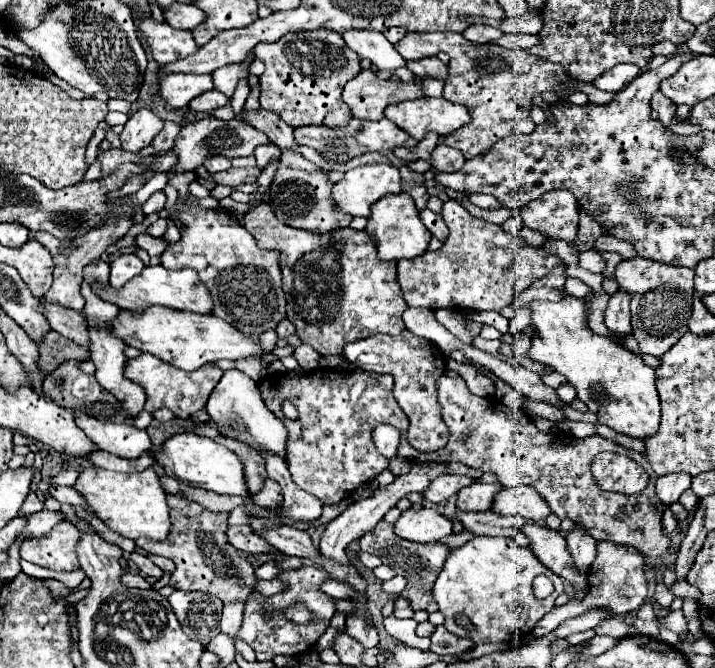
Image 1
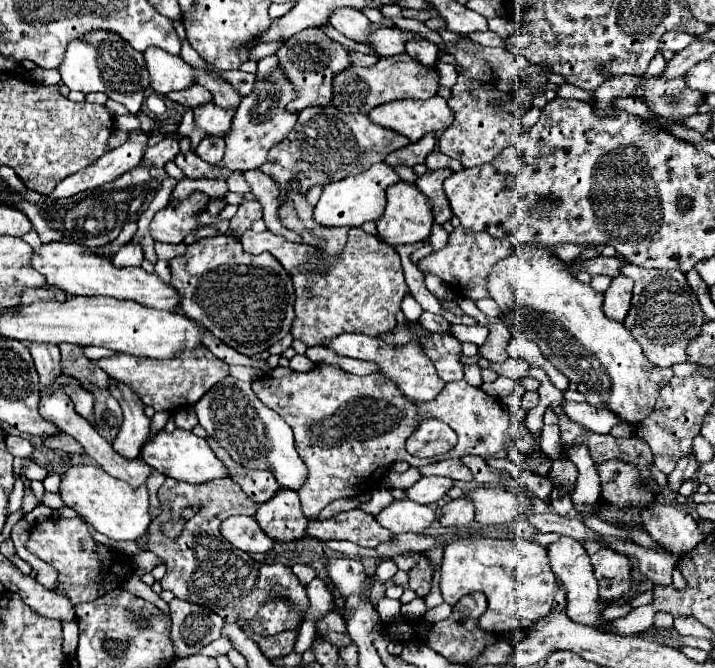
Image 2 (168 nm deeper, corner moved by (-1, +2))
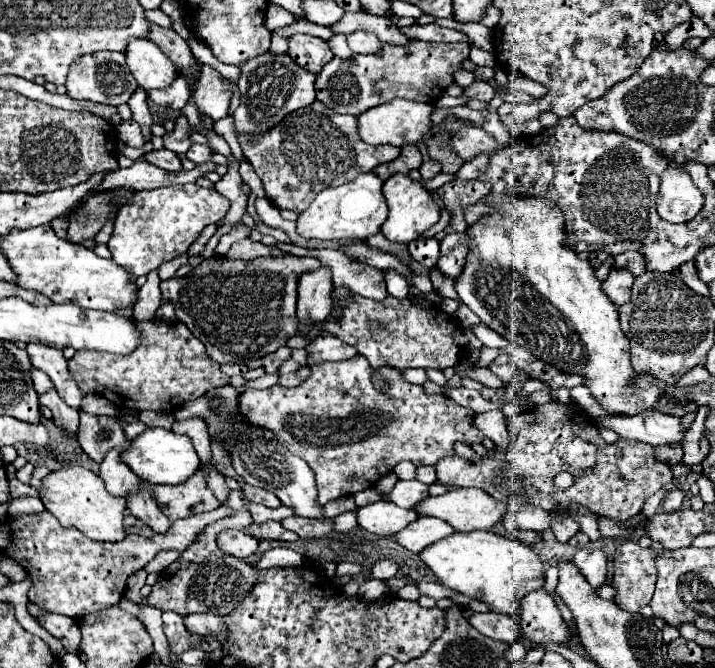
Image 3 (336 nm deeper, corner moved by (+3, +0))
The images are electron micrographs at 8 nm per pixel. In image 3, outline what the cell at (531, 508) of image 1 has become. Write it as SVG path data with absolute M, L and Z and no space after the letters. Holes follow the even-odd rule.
M454 488L448 490L442 496L428 496L414 508L422 516L436 516L446 520L454 530L458 532L474 532L474 530L490 530L496 522L500 522L506 516L506 504L492 498L488 492L480 488Z

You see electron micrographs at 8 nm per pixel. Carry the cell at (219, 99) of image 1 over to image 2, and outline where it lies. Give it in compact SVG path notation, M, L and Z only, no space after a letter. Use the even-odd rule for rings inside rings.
M194 84L194 86L188 86L186 90L170 92L170 94L166 94L166 98L172 100L172 102L182 104L182 106L186 106L186 108L196 108L196 106L202 106L202 104L210 102L210 100L212 100L212 94L210 94L204 86Z

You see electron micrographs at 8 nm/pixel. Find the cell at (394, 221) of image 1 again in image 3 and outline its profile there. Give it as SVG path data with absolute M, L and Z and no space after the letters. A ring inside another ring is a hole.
M392 176L390 180L384 182L384 198L388 202L388 218L382 224L380 232L390 240L390 242L398 242L398 244L408 244L416 238L420 238L422 232L426 232L432 224L438 222L440 218L440 206L434 204L432 196L428 190L424 190L420 186L420 182L414 182L410 176Z

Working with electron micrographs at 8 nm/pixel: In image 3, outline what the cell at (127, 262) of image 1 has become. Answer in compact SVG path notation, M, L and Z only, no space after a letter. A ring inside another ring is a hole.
M198 184L136 192L134 200L130 200L130 204L118 212L118 220L110 238L112 260L134 276L148 274L150 270L158 268L162 260L172 260L174 256L184 254L200 236L204 226L224 218L228 208L230 202L222 194Z

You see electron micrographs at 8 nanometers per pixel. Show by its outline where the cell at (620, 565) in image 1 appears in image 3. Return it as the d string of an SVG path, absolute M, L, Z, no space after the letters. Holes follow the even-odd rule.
M580 548L572 562L578 566L578 570L586 576L586 580L594 586L594 588L600 588L606 584L608 580L608 558L606 558L606 552L604 550L598 550L598 548Z

